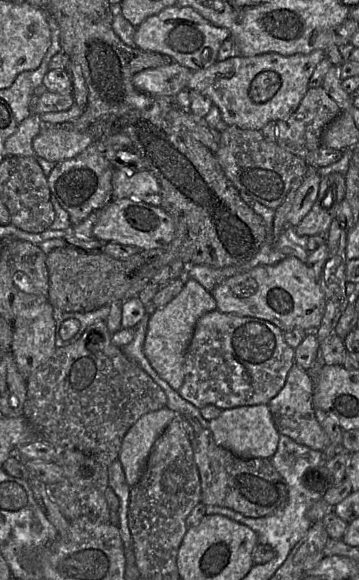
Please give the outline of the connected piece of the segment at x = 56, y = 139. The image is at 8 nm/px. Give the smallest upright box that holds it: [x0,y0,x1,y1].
[32,126,94,163]

